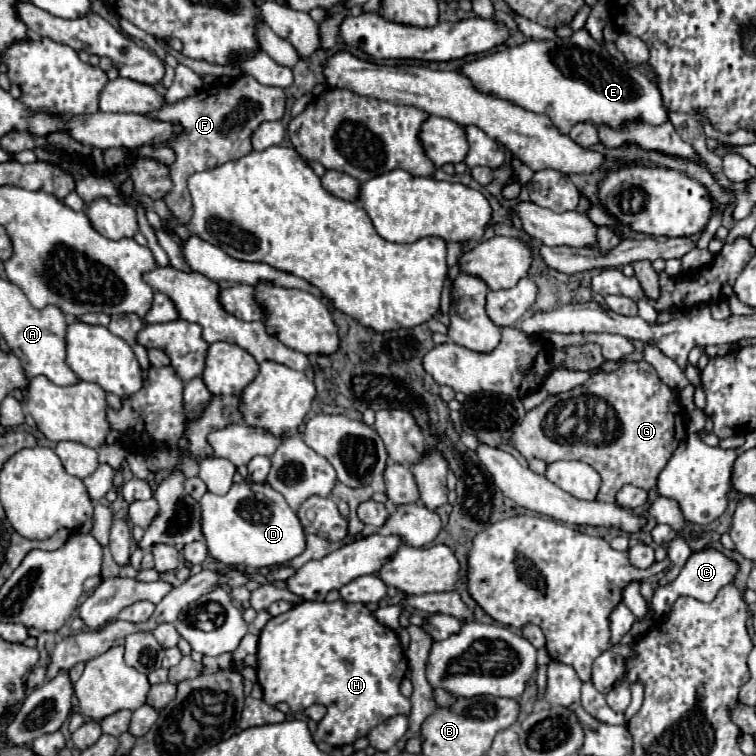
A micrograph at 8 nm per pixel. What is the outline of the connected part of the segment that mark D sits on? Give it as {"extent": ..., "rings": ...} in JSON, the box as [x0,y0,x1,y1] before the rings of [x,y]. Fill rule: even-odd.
{"extent":[200,483,306,569],"rings":[[[232,483],[226,495],[204,493],[200,499],[202,535],[212,559],[226,565],[246,565],[252,569],[288,563],[306,547],[306,535],[296,511],[288,507],[284,497],[270,485]]]}

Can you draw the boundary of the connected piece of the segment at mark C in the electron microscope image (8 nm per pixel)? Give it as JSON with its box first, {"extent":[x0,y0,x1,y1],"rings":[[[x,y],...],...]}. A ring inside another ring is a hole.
{"extent":[652,547,740,619],"rings":[[[714,547],[694,551],[694,553],[688,557],[686,565],[682,567],[680,575],[678,575],[674,581],[656,587],[654,597],[652,597],[652,605],[654,605],[654,611],[656,611],[656,619],[662,619],[662,617],[666,615],[666,611],[670,611],[674,599],[678,599],[680,595],[688,595],[688,597],[694,597],[694,599],[702,599],[704,603],[714,601],[716,593],[718,593],[724,585],[728,585],[728,583],[734,581],[738,569],[740,569],[740,565],[738,565],[732,557],[724,555],[722,551],[718,551],[718,549],[714,549]]]}

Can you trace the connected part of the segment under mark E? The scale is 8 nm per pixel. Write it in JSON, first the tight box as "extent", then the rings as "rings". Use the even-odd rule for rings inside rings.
{"extent":[460,29,668,133],"rings":[[[586,29],[574,31],[566,39],[526,41],[514,49],[484,55],[464,63],[460,73],[484,95],[506,99],[532,113],[550,115],[554,125],[566,133],[574,123],[582,121],[590,121],[596,127],[610,125],[612,129],[620,129],[630,121],[650,125],[662,125],[668,121],[668,111],[658,87],[636,67],[628,67],[610,57]]]}

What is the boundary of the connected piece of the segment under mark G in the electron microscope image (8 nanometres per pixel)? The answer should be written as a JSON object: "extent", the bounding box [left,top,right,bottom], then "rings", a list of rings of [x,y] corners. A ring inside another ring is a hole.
{"extent":[514,363,684,503],"rings":[[[624,363],[618,371],[592,375],[584,387],[572,389],[572,393],[548,395],[544,403],[528,411],[524,421],[518,425],[514,447],[526,459],[534,457],[546,463],[576,459],[592,465],[602,477],[600,495],[596,499],[612,503],[614,495],[626,483],[646,491],[652,489],[658,471],[662,471],[666,459],[670,459],[684,439],[684,423],[680,423],[680,435],[676,433],[676,423],[684,413],[678,399],[676,403],[674,399],[674,391],[670,393],[670,387],[660,381],[650,363]],[[604,417],[606,423],[602,423]]]}

